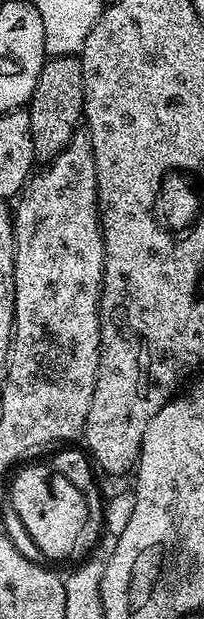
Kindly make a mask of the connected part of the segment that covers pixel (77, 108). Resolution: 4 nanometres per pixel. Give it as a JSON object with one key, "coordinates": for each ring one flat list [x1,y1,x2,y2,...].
{"coordinates":[[54,55,45,58,42,73,34,85,34,93,26,107,30,117,30,133,34,137,37,160,51,161,78,134,84,114,84,82,82,65,76,55]]}

